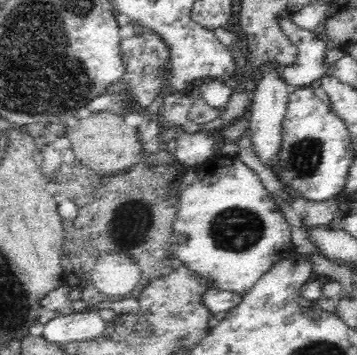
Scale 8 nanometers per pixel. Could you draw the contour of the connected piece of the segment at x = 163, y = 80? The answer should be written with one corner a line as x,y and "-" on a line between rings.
144,29
141,35
134,34
129,39
121,40
120,54
125,66
125,73
119,82
111,85
105,92
125,90
125,92
129,92
129,98
134,105
148,107
172,76
172,69
167,68
171,61
169,44
165,44
163,41
165,38
151,29

